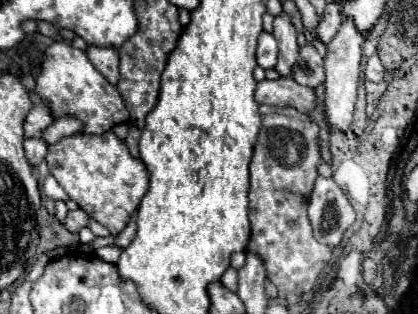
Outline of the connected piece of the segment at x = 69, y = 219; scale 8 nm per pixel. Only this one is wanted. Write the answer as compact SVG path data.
M70 210L68 212L68 216L66 216L66 228L70 230L70 232L78 232L80 228L84 228L84 226L88 226L88 222L90 222L90 218L86 216L86 212L84 210Z

